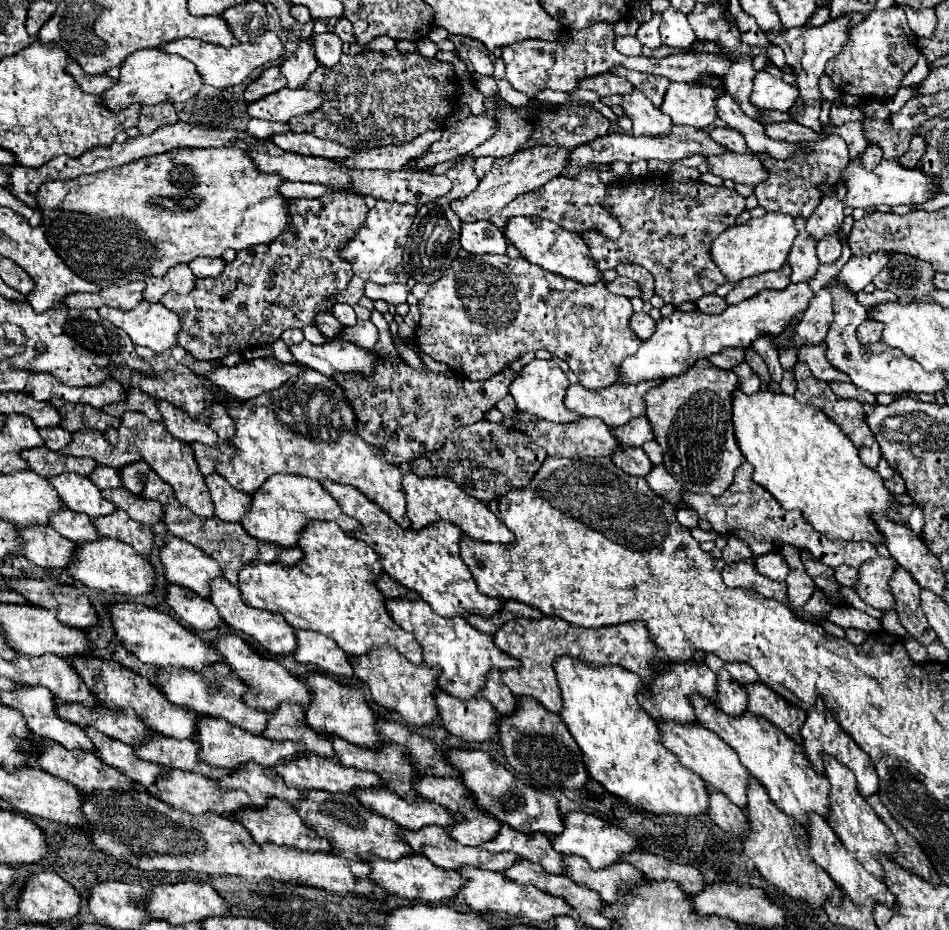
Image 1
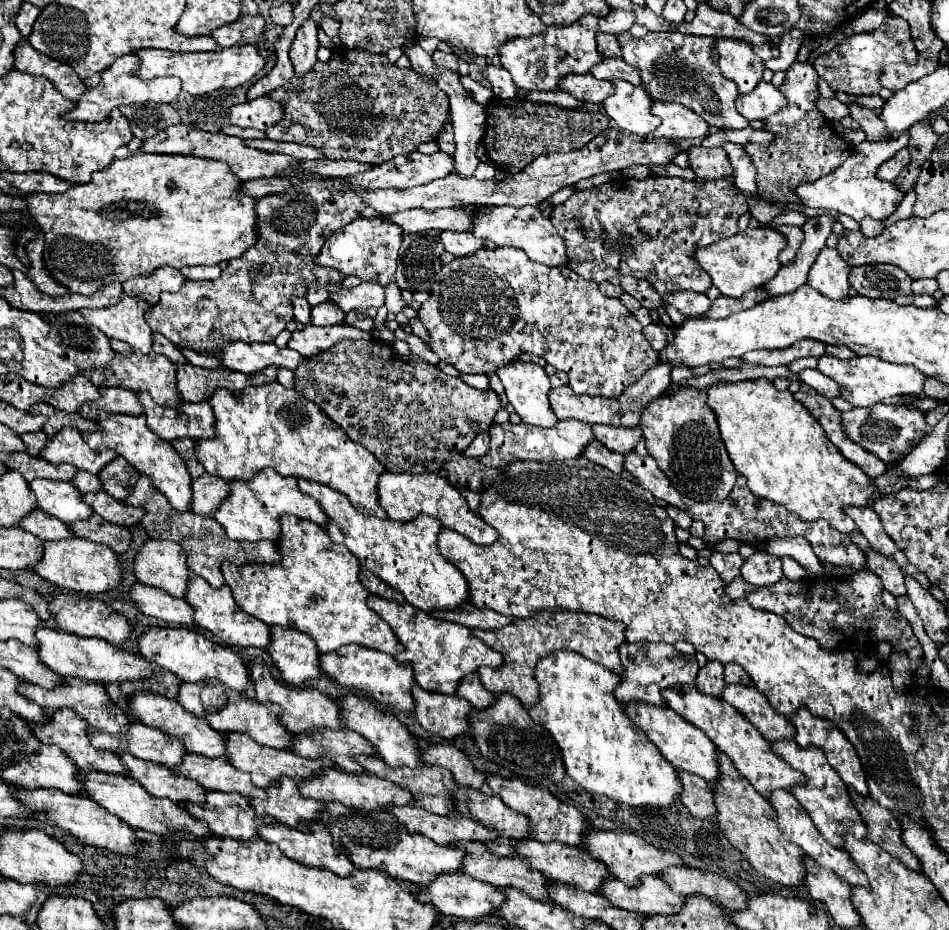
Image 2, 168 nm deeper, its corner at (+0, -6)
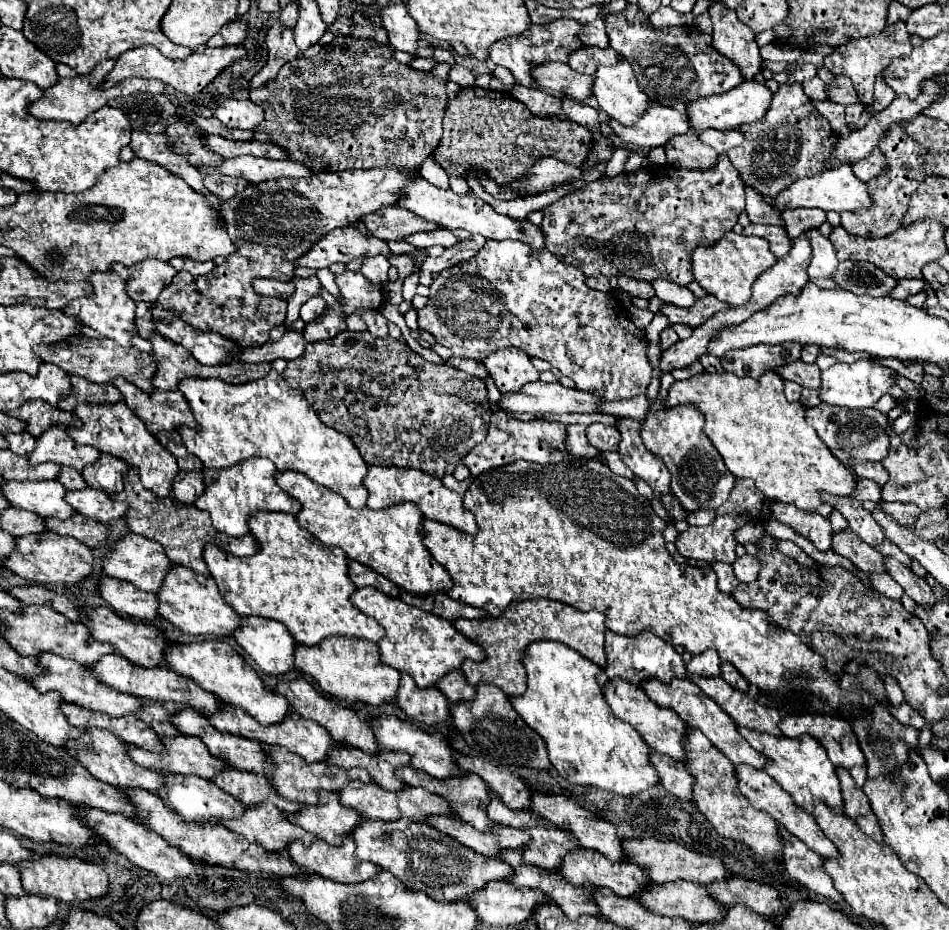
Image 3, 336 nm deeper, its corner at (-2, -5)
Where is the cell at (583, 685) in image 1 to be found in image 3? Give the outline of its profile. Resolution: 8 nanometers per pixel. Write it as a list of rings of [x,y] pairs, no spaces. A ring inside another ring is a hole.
[[[534,641],[526,649],[524,667],[528,671],[528,689],[524,695],[512,697],[512,705],[518,715],[542,735],[550,761],[558,769],[560,777],[574,785],[594,785],[622,797],[630,797],[660,785],[660,775],[650,763],[650,749],[646,741],[634,731],[634,727],[612,715],[602,695],[602,687],[596,681],[596,677],[602,673],[598,665],[560,641]]]

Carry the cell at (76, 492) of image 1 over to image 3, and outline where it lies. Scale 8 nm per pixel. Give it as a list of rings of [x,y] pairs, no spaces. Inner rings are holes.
[[[6,481],[2,493],[12,505],[42,517],[68,519],[76,515],[74,507],[64,499],[66,487],[60,481]]]

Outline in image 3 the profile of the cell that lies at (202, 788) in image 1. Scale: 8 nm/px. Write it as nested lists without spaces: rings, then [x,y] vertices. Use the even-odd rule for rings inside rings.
[[[258,803],[246,807],[242,817],[224,819],[220,821],[220,825],[246,837],[252,843],[260,843],[266,851],[286,849],[286,841],[290,841],[290,837],[298,837],[306,841],[306,845],[310,845],[310,841],[316,839],[312,833],[306,833],[300,825],[294,825],[286,817],[282,817],[282,811],[272,803]]]

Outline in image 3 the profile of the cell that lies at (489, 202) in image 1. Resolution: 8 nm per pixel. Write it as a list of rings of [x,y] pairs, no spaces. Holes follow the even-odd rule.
[[[400,205],[382,207],[376,213],[362,217],[362,221],[366,223],[366,227],[370,229],[370,233],[374,237],[384,239],[384,241],[402,241],[404,237],[408,237],[412,233],[442,229],[434,221],[426,221],[426,219],[410,213],[408,209],[402,209]]]

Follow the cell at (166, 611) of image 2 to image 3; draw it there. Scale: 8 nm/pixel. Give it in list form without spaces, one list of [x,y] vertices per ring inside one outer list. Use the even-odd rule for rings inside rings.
[[[104,577],[100,581],[100,593],[108,601],[108,605],[122,615],[136,617],[142,621],[154,621],[160,617],[156,593],[140,591],[134,585],[130,585],[130,581]]]

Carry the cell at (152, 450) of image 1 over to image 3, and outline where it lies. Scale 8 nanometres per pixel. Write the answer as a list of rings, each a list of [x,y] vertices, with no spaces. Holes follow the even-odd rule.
[[[80,403],[74,411],[78,419],[82,421],[80,427],[68,427],[70,437],[78,445],[92,445],[102,453],[110,453],[128,465],[136,467],[140,471],[140,481],[146,489],[150,489],[158,497],[170,497],[172,495],[172,483],[178,475],[178,463],[174,455],[164,449],[158,439],[146,429],[142,419],[134,415],[134,411],[128,409],[126,403],[116,403],[116,405],[90,405],[90,403]]]

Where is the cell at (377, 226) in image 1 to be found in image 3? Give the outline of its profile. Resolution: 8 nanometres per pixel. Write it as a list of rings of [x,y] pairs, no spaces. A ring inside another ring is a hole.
[[[350,225],[344,229],[334,229],[326,237],[322,237],[322,241],[318,241],[318,245],[310,249],[310,253],[298,259],[298,267],[322,269],[330,267],[332,263],[350,263],[354,259],[376,255],[390,257],[392,251],[388,243],[374,235],[364,235],[354,225]]]

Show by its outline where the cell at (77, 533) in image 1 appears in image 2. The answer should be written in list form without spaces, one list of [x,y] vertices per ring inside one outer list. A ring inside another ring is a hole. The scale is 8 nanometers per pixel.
[[[32,510],[24,520],[20,520],[20,528],[28,530],[40,540],[60,540],[60,538],[72,538],[72,532],[64,522],[58,518],[52,518],[50,514],[44,514],[42,510]]]

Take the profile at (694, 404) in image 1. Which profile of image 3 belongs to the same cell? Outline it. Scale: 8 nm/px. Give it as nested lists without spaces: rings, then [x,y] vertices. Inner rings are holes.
[[[694,405],[650,411],[644,419],[640,435],[644,445],[666,463],[672,475],[672,495],[686,511],[716,509],[728,499],[736,477],[726,469],[720,453],[704,433],[704,417]]]

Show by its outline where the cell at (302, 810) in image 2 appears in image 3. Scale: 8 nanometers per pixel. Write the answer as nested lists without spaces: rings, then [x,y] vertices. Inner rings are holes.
[[[318,791],[318,795],[320,799],[316,805],[302,805],[300,811],[284,813],[284,817],[298,823],[318,839],[330,845],[340,845],[340,835],[350,833],[360,823],[360,817],[354,813],[354,809],[344,807],[336,793]]]

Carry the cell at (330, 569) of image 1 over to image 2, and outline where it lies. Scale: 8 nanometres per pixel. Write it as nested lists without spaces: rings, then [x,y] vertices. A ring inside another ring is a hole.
[[[286,514],[284,518],[280,518],[280,538],[278,538],[276,546],[282,556],[280,562],[244,564],[244,566],[228,564],[228,562],[222,564],[224,582],[230,586],[232,596],[240,608],[244,608],[248,614],[252,614],[254,618],[262,620],[268,626],[278,624],[278,626],[294,628],[294,630],[308,634],[316,642],[320,652],[332,652],[344,644],[352,644],[352,642],[362,644],[366,648],[382,650],[392,656],[394,656],[394,652],[402,650],[400,642],[394,638],[392,628],[384,620],[380,620],[380,616],[376,616],[374,610],[370,610],[366,606],[370,592],[362,586],[362,582],[358,578],[358,572],[360,572],[358,558],[346,546],[332,544],[322,526]]]

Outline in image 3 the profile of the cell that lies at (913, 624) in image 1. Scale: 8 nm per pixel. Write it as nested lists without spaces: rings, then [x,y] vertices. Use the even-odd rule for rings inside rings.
[[[850,529],[834,533],[834,549],[864,573],[886,573],[884,557],[874,547],[856,537]]]

